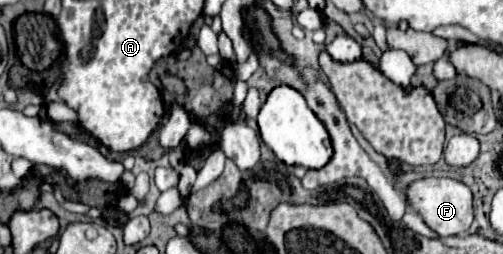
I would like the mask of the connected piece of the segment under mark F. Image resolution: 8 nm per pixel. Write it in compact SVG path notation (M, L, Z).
M421 178L407 186L407 204L421 214L423 222L439 236L465 234L473 222L473 194L471 190L453 178Z

